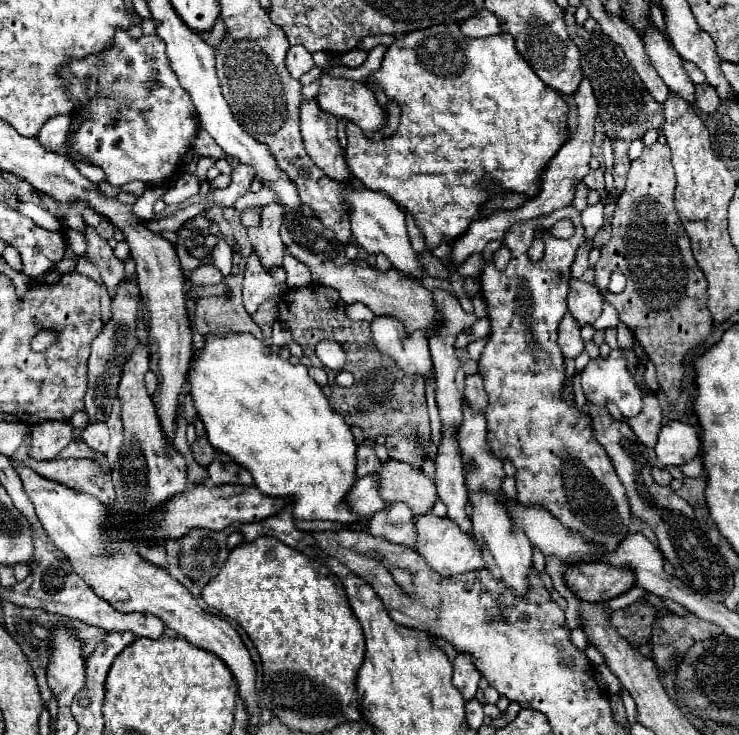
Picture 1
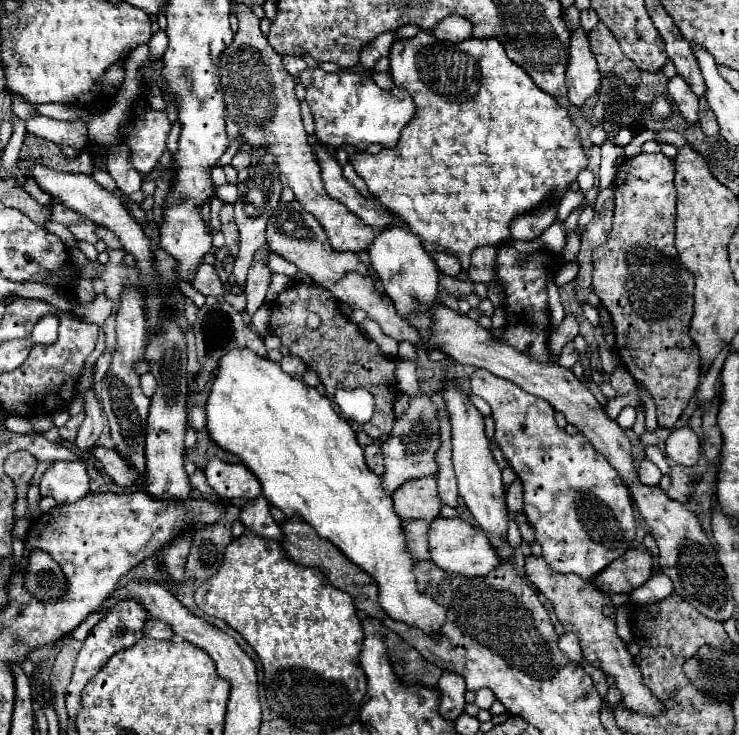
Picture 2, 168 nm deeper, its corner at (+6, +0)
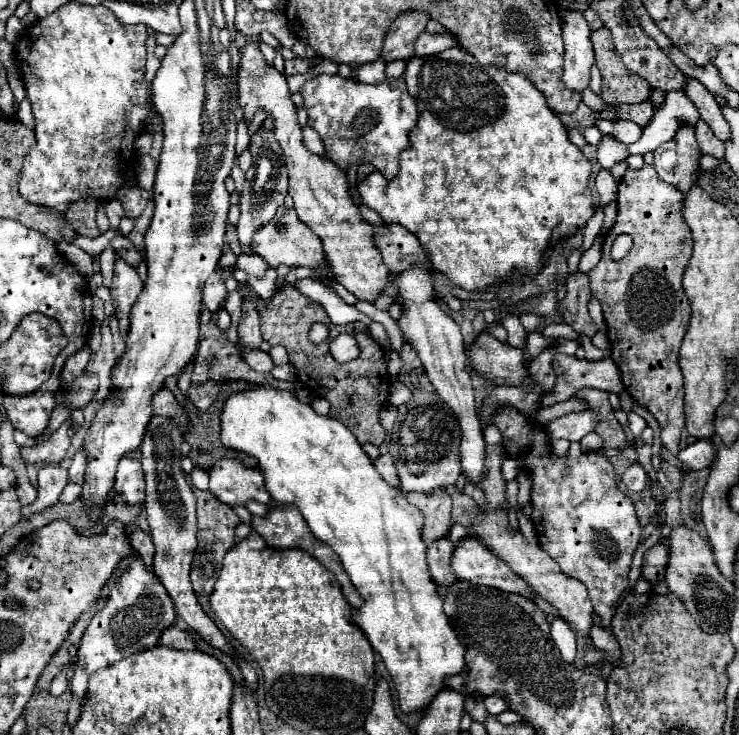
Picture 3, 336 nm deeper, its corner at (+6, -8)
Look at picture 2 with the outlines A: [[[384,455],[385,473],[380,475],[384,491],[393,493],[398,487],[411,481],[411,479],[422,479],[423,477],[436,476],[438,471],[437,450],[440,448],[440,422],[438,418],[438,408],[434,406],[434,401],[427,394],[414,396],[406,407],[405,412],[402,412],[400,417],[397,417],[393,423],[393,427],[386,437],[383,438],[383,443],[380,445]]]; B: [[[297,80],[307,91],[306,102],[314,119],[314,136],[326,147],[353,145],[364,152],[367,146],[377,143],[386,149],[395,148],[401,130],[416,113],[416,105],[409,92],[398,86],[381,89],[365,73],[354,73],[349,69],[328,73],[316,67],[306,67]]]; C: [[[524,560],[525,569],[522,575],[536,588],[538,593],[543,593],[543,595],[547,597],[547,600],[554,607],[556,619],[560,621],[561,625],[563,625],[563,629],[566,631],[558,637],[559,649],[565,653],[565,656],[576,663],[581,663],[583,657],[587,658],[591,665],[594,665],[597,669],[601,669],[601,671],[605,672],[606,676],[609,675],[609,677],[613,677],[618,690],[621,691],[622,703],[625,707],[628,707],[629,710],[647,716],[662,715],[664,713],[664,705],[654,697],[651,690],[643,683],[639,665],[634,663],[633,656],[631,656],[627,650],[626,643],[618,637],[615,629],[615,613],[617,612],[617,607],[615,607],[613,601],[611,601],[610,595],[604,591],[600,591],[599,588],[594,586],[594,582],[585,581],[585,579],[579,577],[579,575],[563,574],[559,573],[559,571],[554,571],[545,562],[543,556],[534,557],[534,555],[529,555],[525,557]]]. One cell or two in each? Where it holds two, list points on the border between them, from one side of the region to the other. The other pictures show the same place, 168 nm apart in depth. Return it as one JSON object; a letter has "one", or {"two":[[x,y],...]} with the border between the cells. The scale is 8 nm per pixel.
{"A":"one","B":"one","C":{"two":[[566,632],[571,631],[576,636],[583,656]]}}

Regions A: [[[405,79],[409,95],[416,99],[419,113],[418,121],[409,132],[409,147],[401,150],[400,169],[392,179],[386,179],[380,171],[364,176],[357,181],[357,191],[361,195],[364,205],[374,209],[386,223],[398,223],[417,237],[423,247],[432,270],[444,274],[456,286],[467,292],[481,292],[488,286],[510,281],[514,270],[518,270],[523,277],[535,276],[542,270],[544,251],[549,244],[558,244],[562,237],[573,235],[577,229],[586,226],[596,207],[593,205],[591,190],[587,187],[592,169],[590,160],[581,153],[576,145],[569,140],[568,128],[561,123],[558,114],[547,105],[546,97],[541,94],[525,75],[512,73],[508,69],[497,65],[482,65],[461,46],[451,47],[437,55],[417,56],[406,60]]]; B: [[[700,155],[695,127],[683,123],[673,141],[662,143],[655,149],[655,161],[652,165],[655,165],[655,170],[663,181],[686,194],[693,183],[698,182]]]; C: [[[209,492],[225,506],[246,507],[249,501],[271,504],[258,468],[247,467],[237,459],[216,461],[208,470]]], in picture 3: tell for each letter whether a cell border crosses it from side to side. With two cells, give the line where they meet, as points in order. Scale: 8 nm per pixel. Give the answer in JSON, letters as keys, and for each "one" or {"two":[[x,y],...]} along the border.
{"A":"one","B":"one","C":"one"}

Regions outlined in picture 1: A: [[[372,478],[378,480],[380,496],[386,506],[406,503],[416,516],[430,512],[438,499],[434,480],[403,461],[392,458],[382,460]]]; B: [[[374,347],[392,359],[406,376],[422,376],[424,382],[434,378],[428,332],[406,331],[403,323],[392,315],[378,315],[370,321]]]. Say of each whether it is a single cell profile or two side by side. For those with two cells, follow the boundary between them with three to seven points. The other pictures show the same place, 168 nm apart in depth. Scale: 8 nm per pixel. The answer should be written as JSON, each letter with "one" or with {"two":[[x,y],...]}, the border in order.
{"A":"one","B":"one"}

